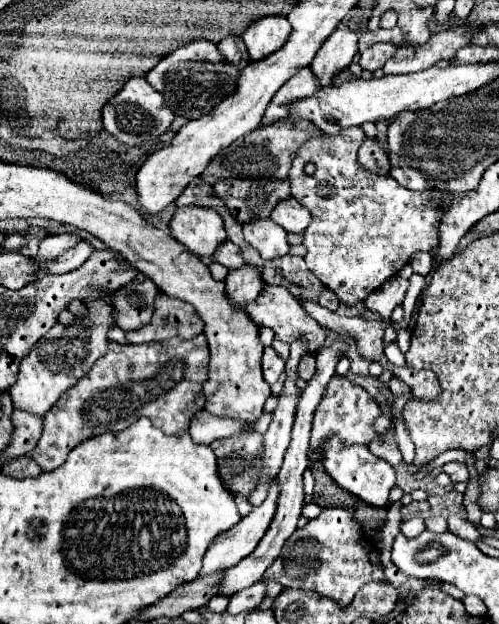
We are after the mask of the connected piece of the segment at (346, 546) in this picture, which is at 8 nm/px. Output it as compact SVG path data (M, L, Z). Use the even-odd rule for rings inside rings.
M325 508L319 518L309 520L303 528L297 528L293 532L293 538L285 544L285 550L281 550L277 562L265 570L263 580L275 580L283 588L301 588L301 590L311 590L317 592L319 596L327 596L335 600L339 606L349 606L353 600L355 592L367 584L367 582L385 582L383 568L379 564L379 558L373 556L375 550L369 544L369 540L363 534L363 526L353 520L353 516L347 510L341 508Z

